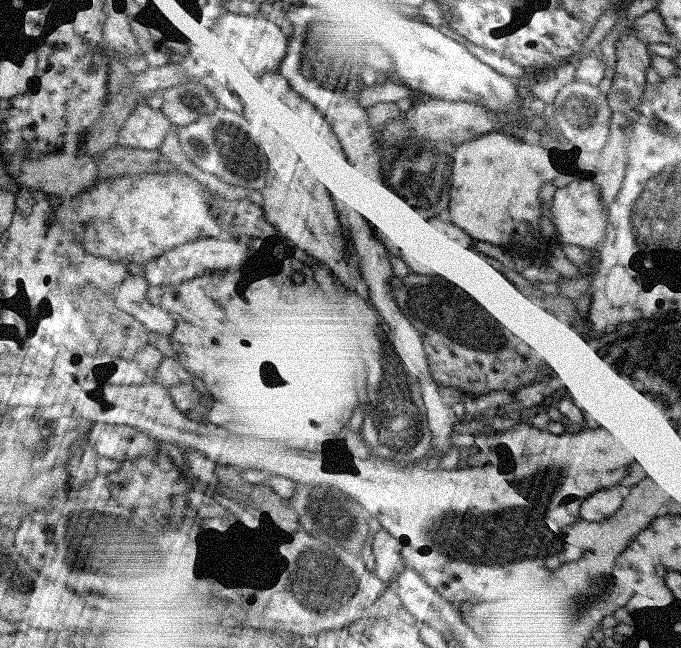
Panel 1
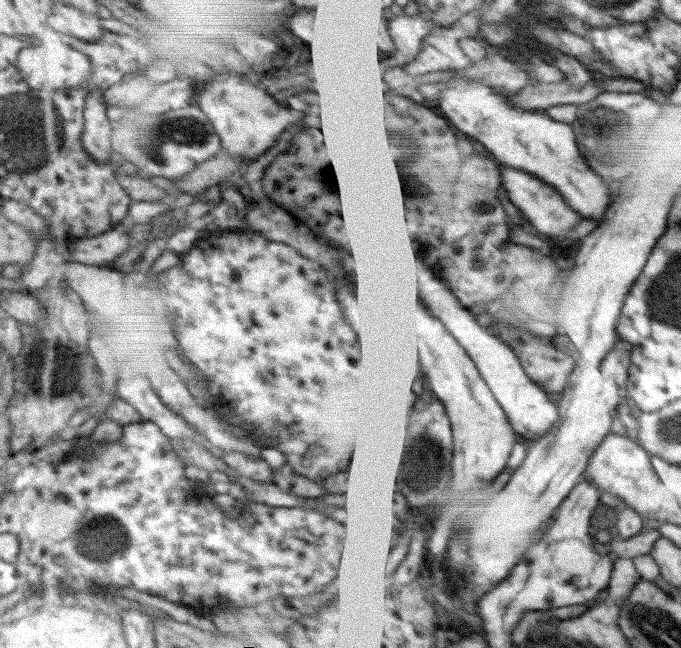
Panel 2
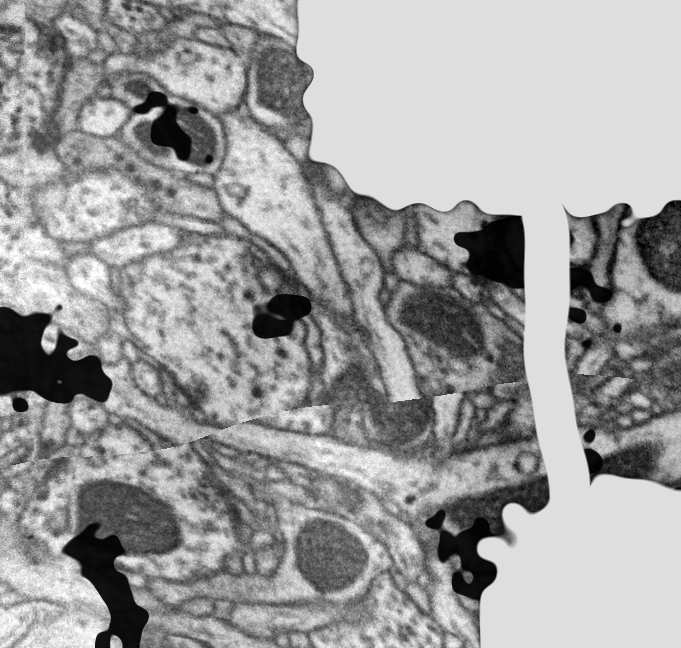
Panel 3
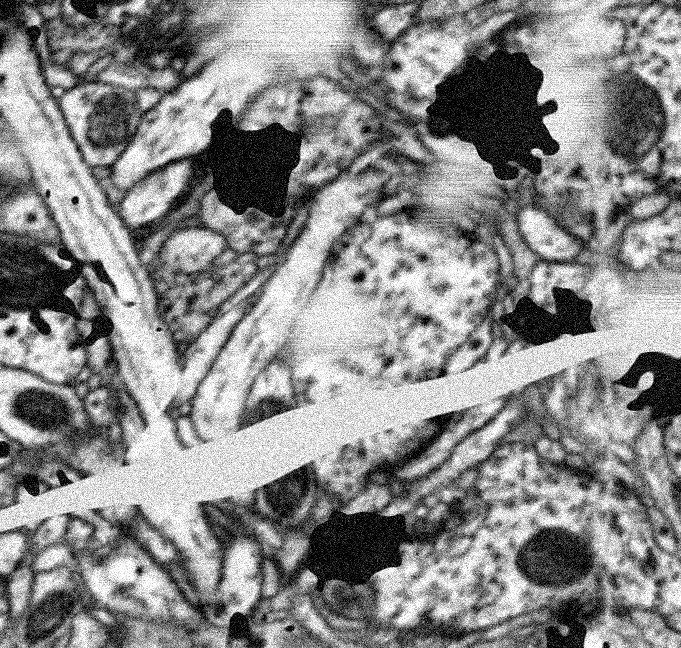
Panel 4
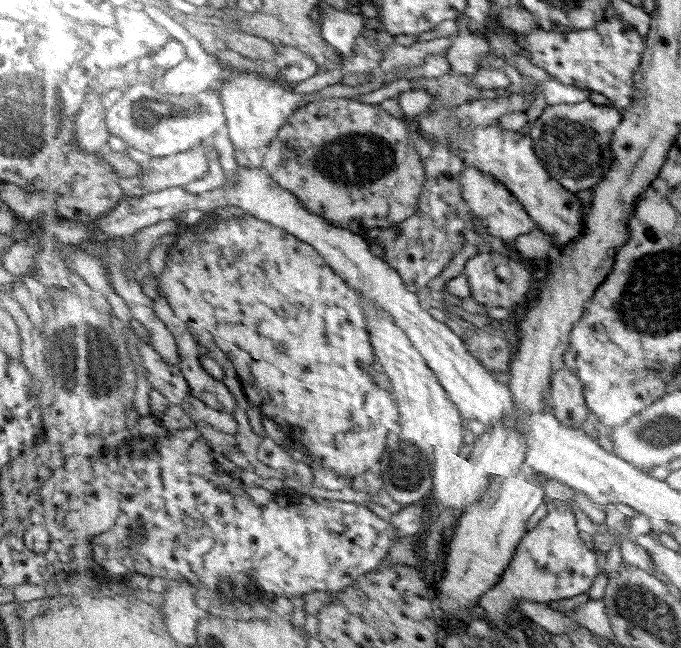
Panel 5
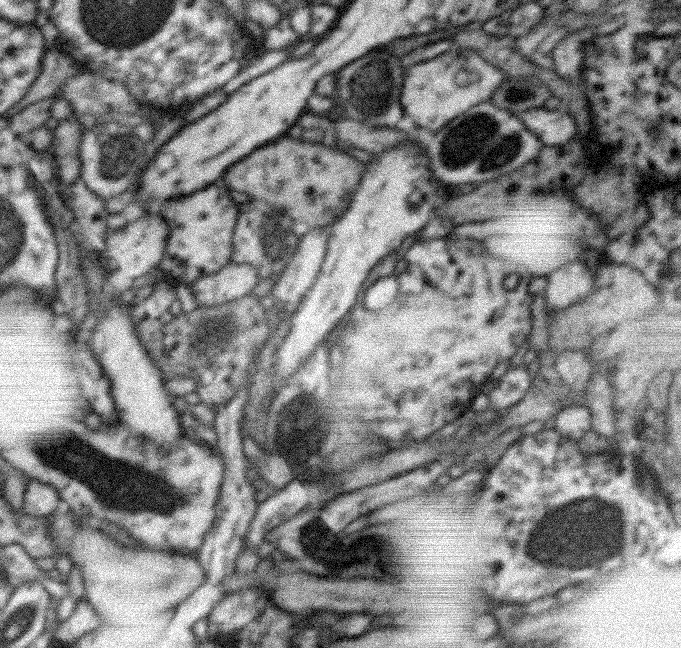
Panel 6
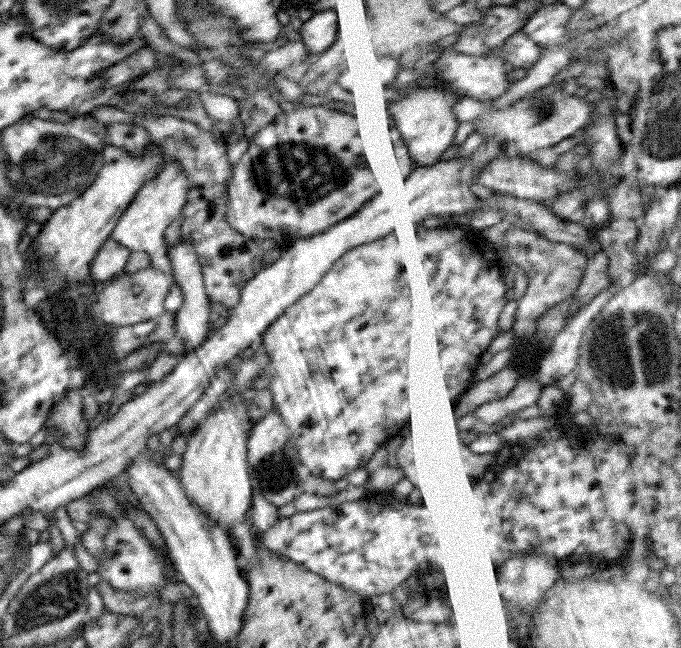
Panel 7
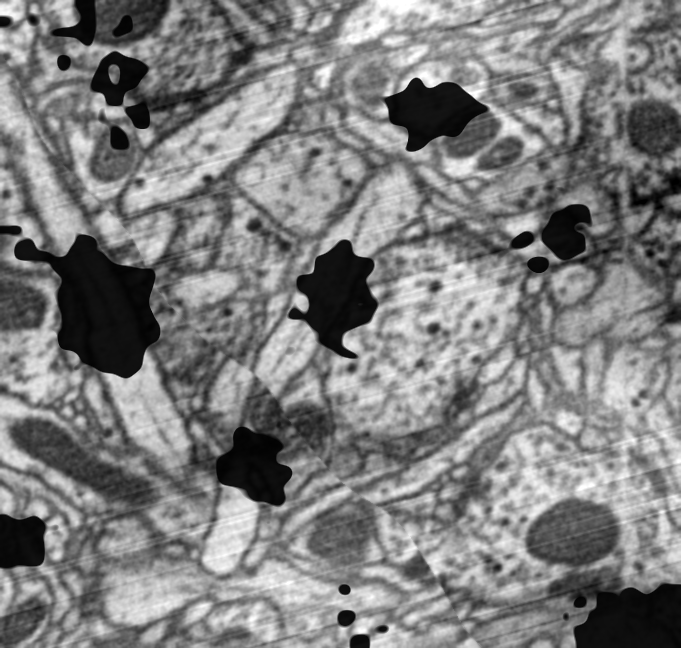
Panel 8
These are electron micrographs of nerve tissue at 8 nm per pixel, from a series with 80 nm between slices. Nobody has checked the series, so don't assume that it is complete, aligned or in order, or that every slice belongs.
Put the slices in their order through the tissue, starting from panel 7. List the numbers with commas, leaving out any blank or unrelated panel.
7, 5, 2, 4, 8, 6, 3, 1

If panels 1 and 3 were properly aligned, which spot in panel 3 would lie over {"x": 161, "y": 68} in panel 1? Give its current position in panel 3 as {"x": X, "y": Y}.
{"x": 114, "y": 56}

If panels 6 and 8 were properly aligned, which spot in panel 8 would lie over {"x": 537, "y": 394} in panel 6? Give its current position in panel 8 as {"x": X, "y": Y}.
{"x": 533, "y": 391}

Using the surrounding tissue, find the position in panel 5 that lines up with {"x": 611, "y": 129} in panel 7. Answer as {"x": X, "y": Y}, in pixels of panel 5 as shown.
{"x": 76, "y": 129}

